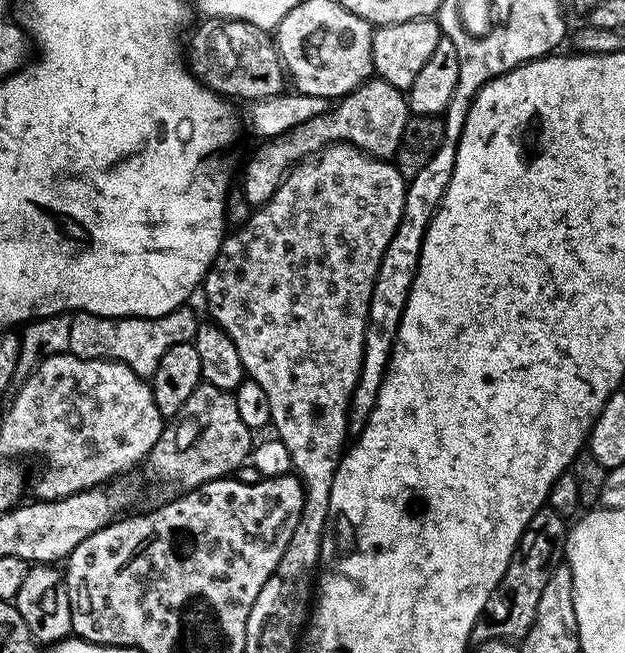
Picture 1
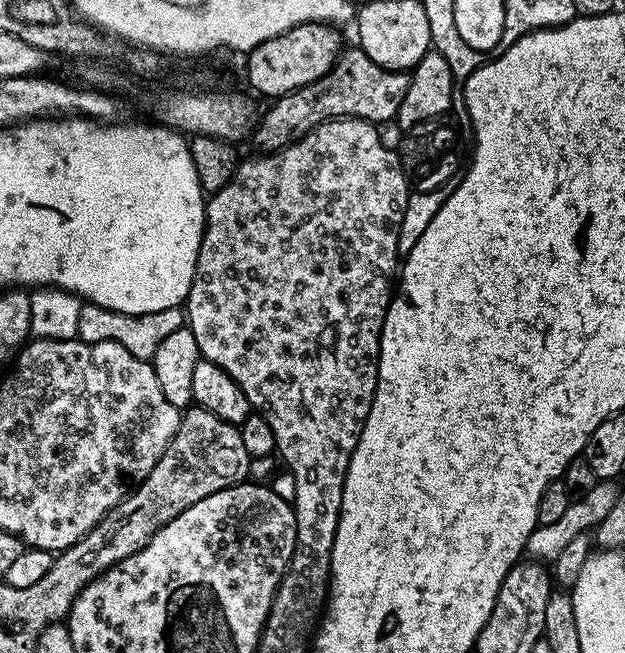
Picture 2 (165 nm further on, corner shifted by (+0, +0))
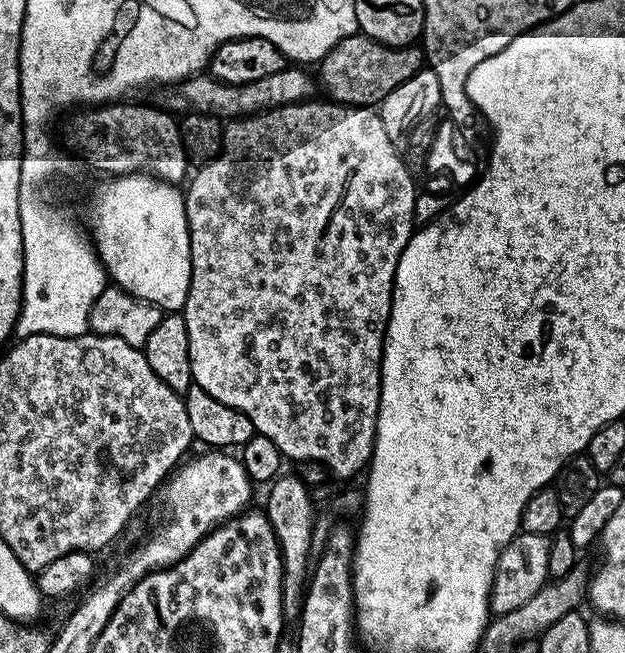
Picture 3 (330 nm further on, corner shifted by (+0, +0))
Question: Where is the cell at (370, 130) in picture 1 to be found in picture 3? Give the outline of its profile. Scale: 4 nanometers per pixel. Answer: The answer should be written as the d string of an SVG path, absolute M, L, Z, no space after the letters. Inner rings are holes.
M357 34L342 38L331 48L324 59L319 61L320 80L337 104L349 106L376 106L390 94L390 90L402 86L406 78L414 78L425 67L426 57L419 47L391 48L389 44L379 44L370 37Z

